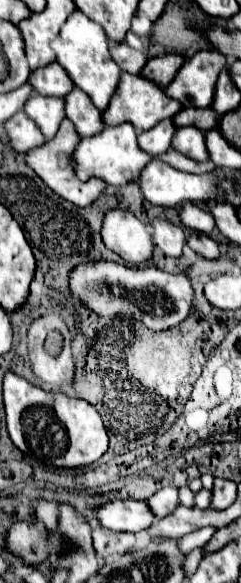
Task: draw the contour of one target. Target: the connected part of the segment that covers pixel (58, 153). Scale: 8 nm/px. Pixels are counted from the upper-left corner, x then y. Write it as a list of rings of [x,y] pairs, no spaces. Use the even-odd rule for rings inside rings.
[[[64,119],[54,139],[50,139],[42,147],[36,147],[30,153],[26,153],[26,163],[42,177],[42,181],[54,193],[68,199],[70,203],[76,203],[78,207],[88,207],[102,195],[102,191],[106,189],[106,183],[102,183],[102,179],[88,179],[86,183],[80,183],[80,179],[74,175],[72,153],[74,153],[74,147],[78,147],[80,139],[82,137],[78,135],[78,131],[74,131],[74,125],[70,125],[70,119]]]

